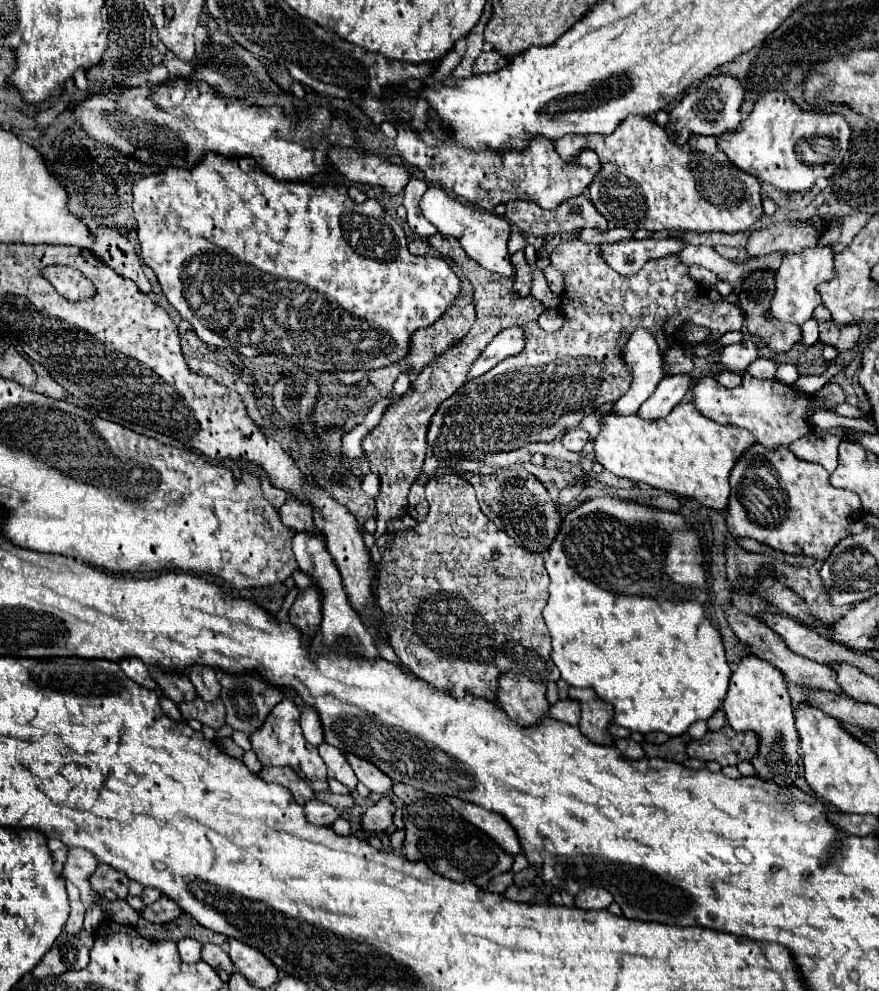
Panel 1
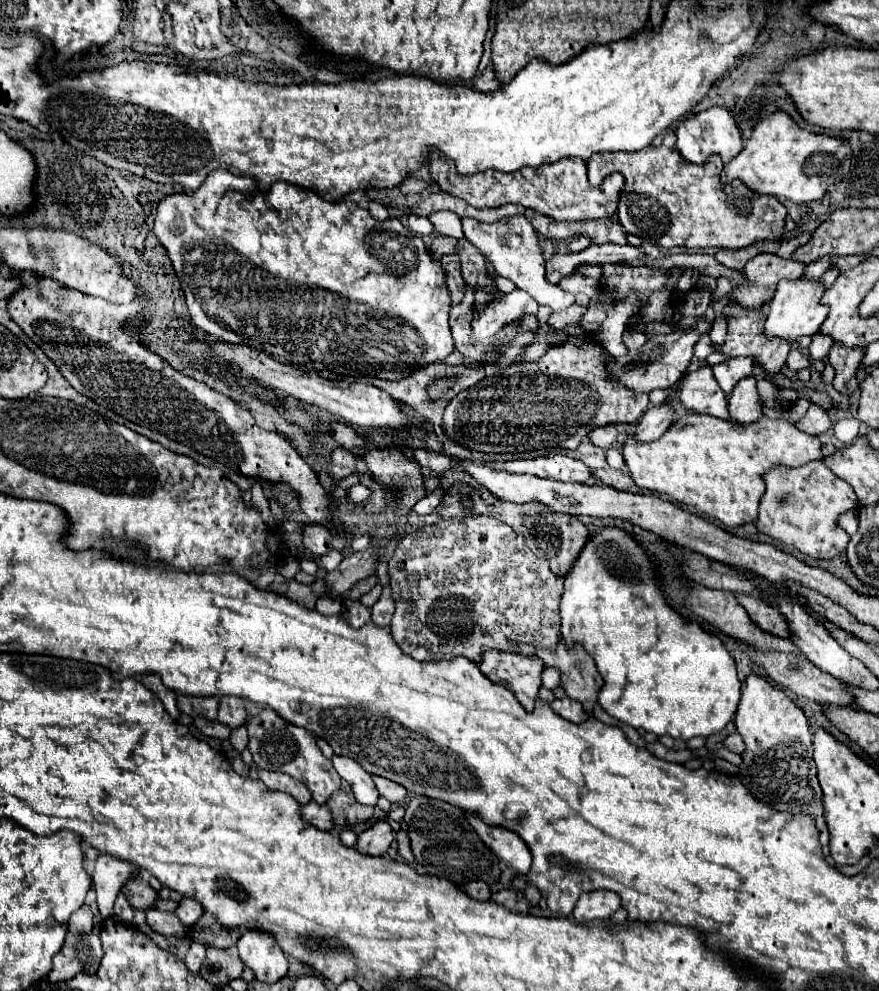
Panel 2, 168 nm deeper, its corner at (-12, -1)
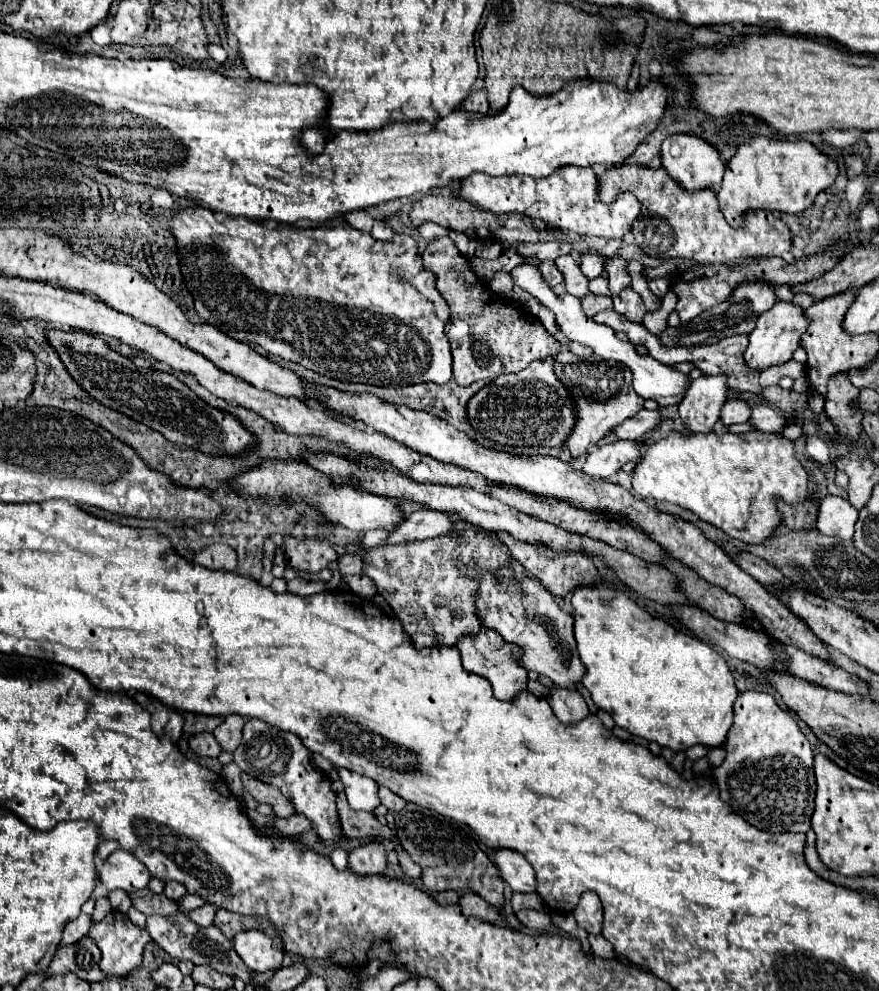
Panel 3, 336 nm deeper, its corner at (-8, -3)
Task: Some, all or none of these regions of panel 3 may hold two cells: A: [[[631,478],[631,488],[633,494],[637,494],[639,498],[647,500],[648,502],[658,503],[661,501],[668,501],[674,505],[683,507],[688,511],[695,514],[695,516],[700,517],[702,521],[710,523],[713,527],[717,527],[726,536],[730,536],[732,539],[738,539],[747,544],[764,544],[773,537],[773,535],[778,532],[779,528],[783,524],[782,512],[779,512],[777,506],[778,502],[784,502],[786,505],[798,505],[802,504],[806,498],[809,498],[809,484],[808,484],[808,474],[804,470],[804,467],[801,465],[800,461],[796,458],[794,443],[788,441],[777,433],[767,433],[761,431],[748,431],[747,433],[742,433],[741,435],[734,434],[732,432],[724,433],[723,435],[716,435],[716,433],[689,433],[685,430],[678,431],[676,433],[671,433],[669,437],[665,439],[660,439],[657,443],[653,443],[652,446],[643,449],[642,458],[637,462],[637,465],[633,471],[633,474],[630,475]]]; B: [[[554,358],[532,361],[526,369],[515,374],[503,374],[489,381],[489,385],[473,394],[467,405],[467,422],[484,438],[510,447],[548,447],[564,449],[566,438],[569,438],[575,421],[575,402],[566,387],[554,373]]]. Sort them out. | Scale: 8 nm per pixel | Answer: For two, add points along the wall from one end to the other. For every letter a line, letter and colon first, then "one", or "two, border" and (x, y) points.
A: one
B: one

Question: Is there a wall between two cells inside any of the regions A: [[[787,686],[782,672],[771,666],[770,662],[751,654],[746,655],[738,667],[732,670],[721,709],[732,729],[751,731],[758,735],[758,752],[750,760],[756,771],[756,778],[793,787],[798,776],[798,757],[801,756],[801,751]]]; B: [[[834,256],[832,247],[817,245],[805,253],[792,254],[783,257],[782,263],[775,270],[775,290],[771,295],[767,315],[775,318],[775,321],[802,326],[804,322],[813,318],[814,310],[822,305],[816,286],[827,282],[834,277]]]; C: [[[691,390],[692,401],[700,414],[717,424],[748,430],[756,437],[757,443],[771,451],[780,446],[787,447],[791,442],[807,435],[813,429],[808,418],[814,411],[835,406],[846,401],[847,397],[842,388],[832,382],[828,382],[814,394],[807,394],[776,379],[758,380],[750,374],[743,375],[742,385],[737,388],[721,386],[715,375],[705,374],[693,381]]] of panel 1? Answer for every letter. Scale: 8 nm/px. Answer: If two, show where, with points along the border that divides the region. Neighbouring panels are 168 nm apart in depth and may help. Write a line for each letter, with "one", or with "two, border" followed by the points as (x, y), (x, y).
A: one
B: one
C: one

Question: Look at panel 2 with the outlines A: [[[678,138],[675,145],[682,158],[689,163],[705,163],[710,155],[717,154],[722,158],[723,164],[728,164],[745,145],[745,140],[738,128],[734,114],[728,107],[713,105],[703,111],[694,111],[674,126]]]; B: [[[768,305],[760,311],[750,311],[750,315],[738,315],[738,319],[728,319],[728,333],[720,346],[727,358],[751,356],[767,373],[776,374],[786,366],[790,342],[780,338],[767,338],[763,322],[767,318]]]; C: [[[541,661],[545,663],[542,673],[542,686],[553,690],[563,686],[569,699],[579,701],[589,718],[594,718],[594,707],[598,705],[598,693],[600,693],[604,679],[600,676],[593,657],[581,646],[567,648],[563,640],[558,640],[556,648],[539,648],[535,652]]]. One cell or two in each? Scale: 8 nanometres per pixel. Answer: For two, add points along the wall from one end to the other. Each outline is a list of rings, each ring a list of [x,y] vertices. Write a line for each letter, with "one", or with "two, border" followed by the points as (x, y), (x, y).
A: one
B: one
C: two, border (545, 666), (553, 665), (560, 672), (561, 685)

